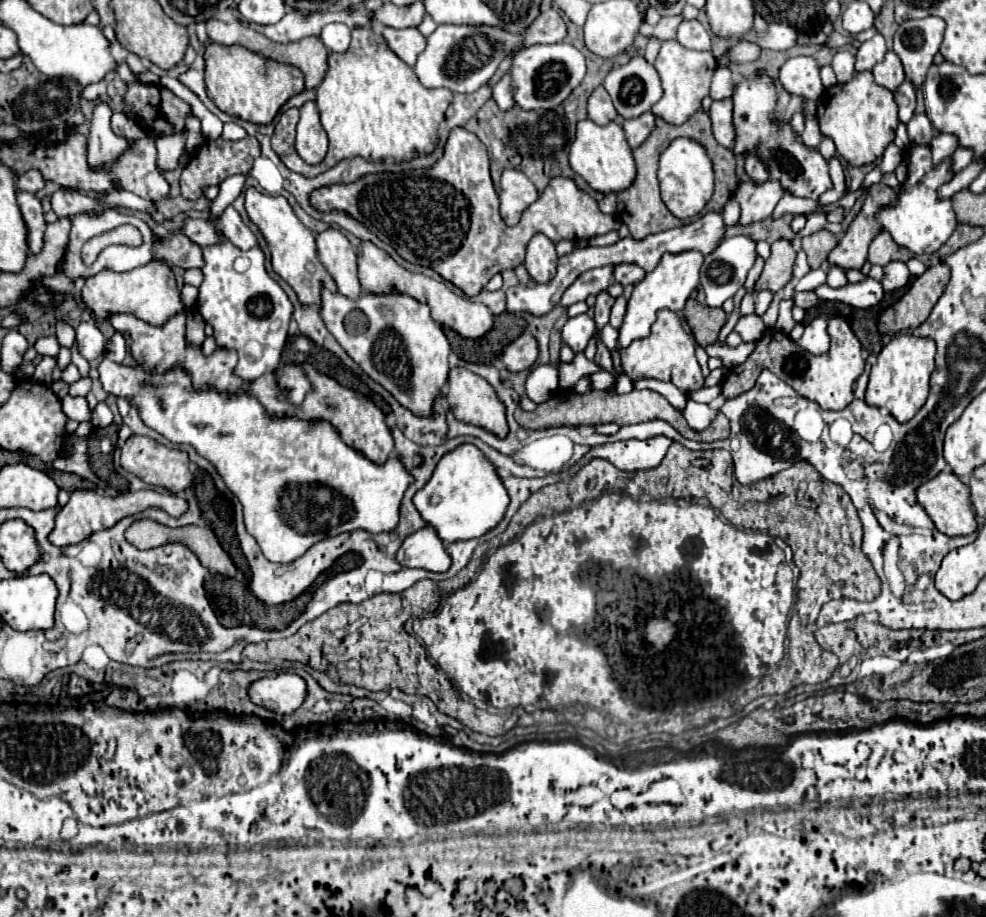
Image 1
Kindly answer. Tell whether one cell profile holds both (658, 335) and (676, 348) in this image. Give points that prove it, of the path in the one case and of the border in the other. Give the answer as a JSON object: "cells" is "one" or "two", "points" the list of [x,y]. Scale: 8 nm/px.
{"cells":"one","points":[[668,340]]}

